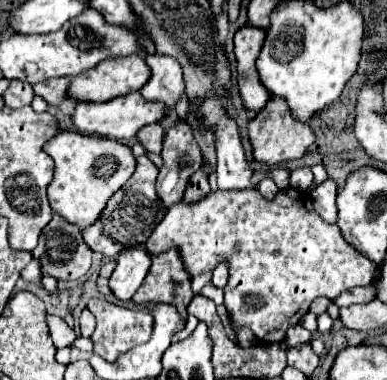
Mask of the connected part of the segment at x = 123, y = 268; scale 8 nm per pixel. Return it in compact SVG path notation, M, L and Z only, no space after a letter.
M135 247L121 251L117 267L109 279L111 293L121 301L129 301L141 287L149 267L151 267L151 255L145 249Z

